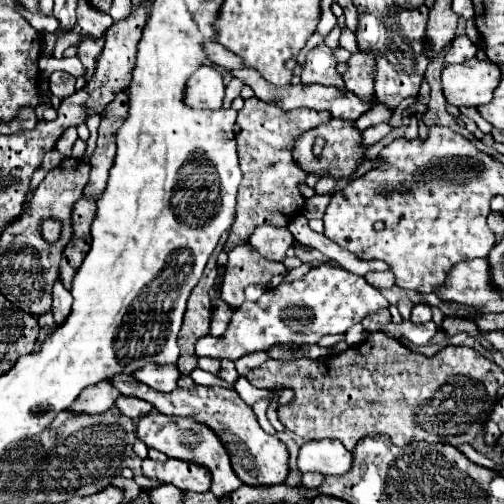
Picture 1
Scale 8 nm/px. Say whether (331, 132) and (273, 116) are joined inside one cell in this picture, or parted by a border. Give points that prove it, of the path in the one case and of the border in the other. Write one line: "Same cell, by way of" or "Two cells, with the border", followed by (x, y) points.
Two cells, with the border (307, 174), (302, 172), (302, 169), (298, 168), (297, 164), (294, 164), (291, 151), (297, 137), (322, 123)

